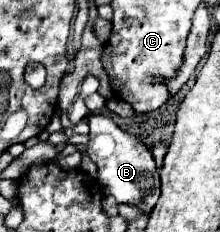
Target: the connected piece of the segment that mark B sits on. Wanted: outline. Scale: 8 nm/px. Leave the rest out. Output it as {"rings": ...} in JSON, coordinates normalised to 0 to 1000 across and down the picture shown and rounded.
{"rings":[[[427,491],[400,500],[409,578],[391,655],[445,716],[445,784],[473,836],[527,853],[536,879],[609,879],[645,914],[682,914],[727,845],[727,767],[709,750],[709,707],[691,655],[600,578],[545,560],[500,500]]]}

